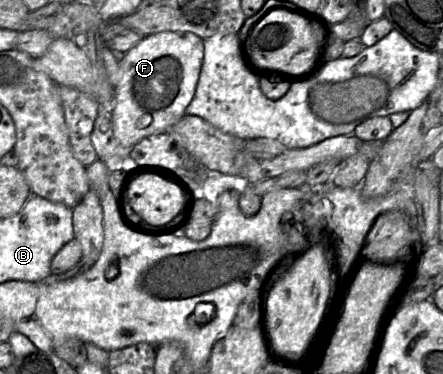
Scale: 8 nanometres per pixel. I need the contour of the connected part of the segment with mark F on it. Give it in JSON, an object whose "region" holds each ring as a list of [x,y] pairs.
{"region":[[[163,31],[144,36],[119,61],[121,79],[112,111],[113,133],[118,142],[132,148],[153,134],[168,132],[192,101],[204,58],[204,39],[191,32]]]}

